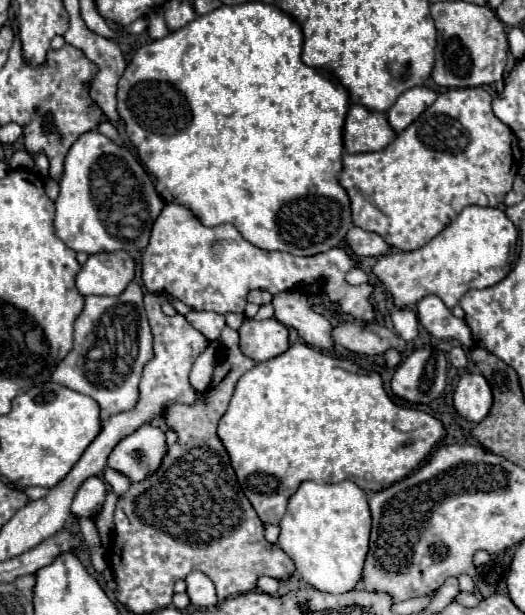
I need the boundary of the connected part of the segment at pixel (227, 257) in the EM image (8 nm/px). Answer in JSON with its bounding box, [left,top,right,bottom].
[142,203,374,321]

